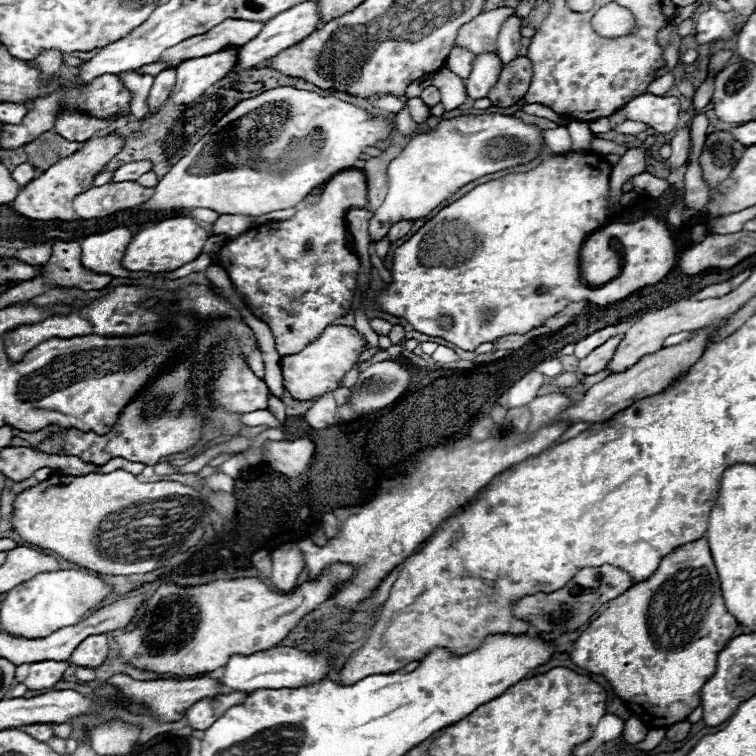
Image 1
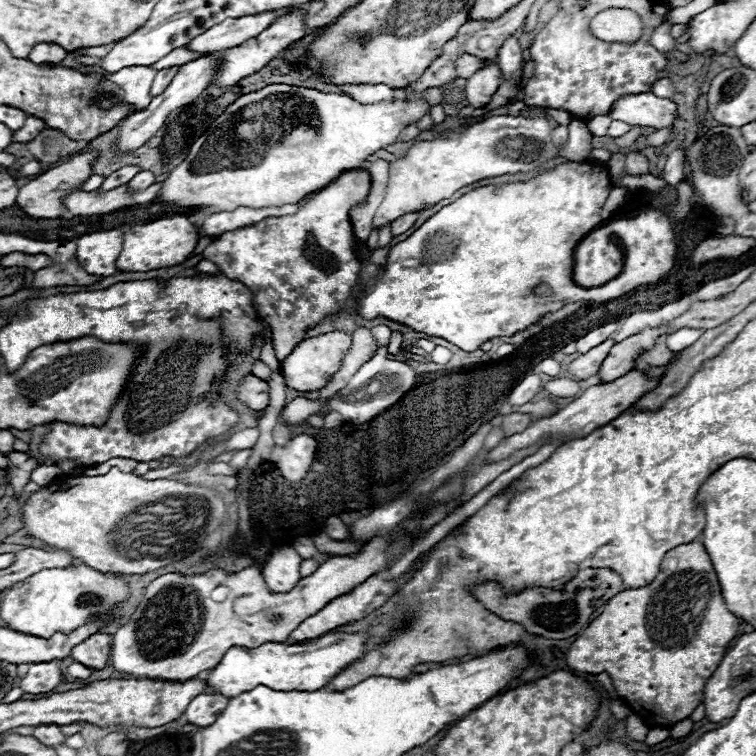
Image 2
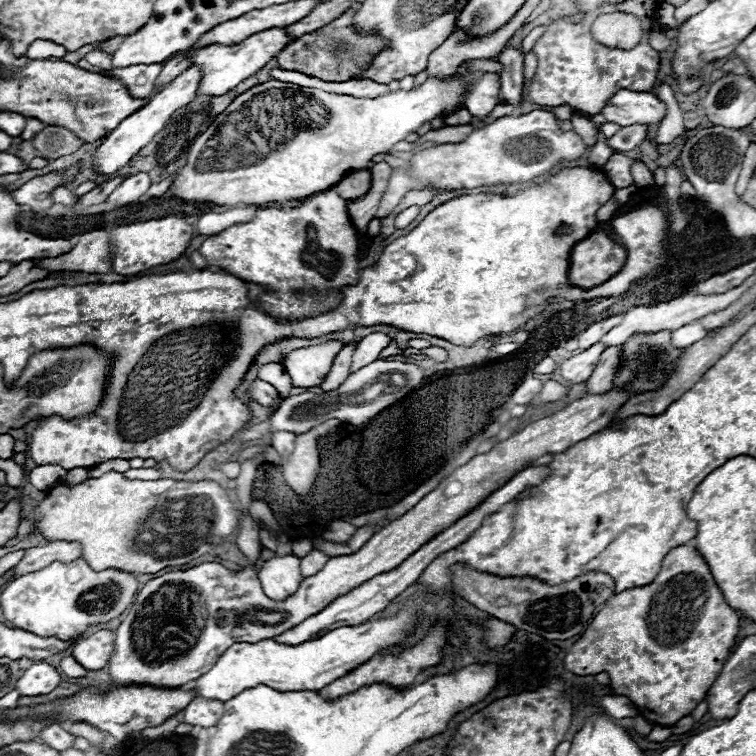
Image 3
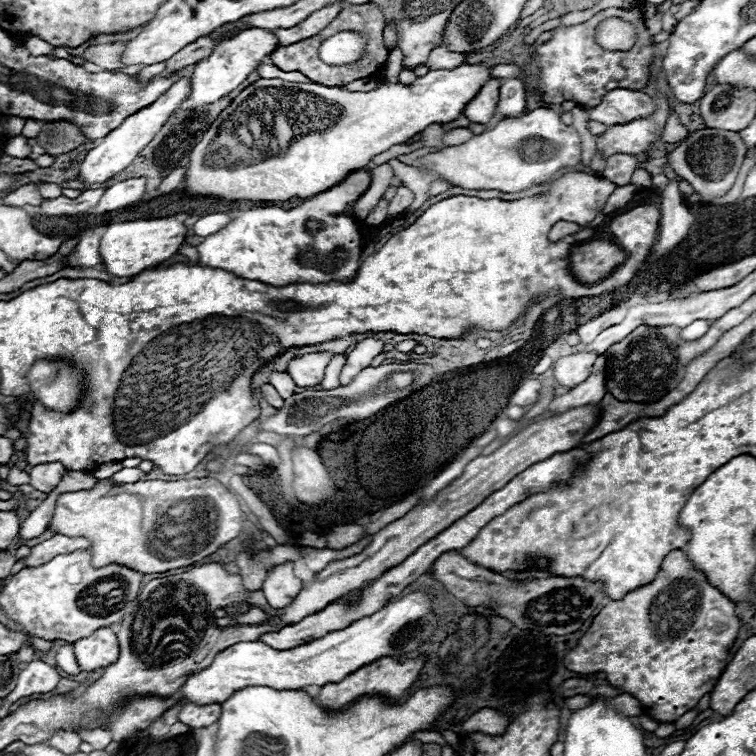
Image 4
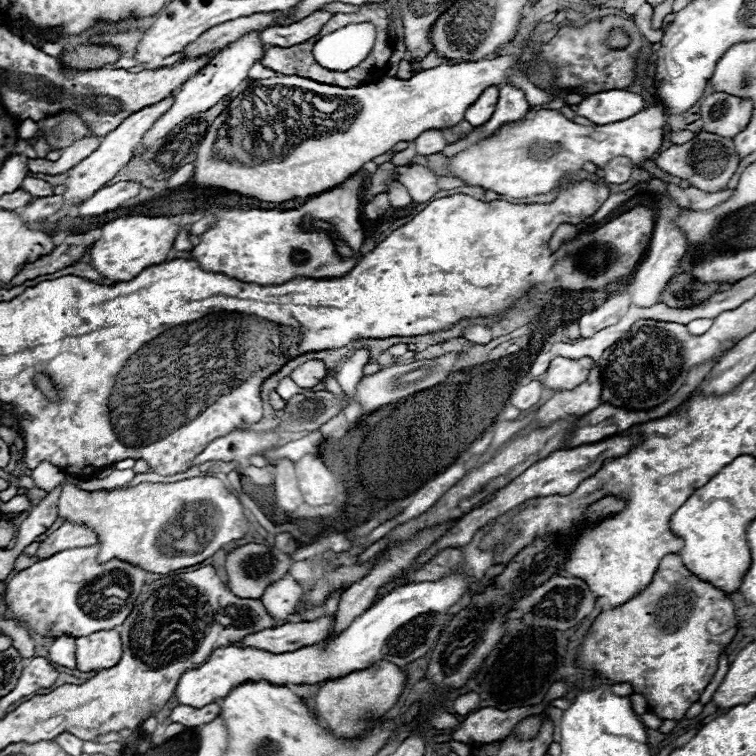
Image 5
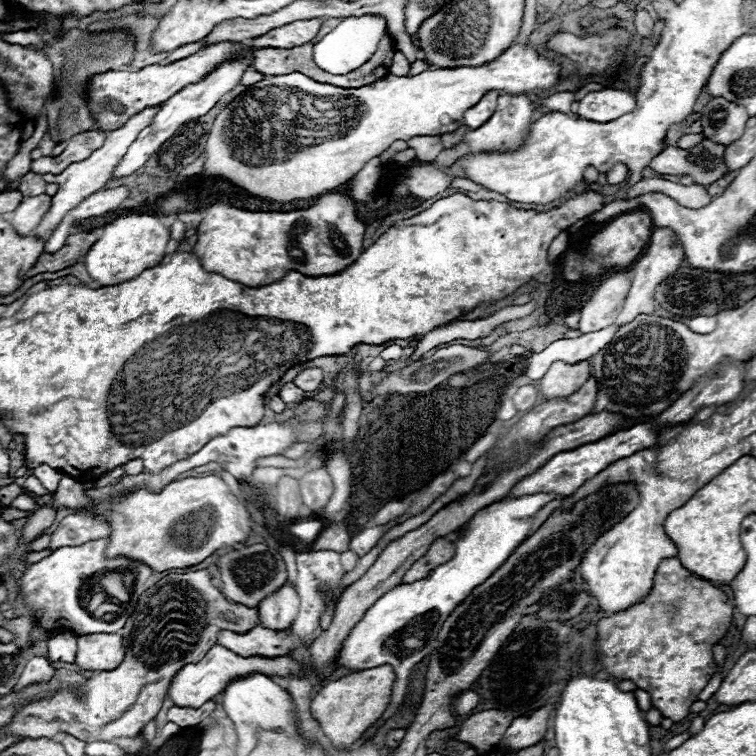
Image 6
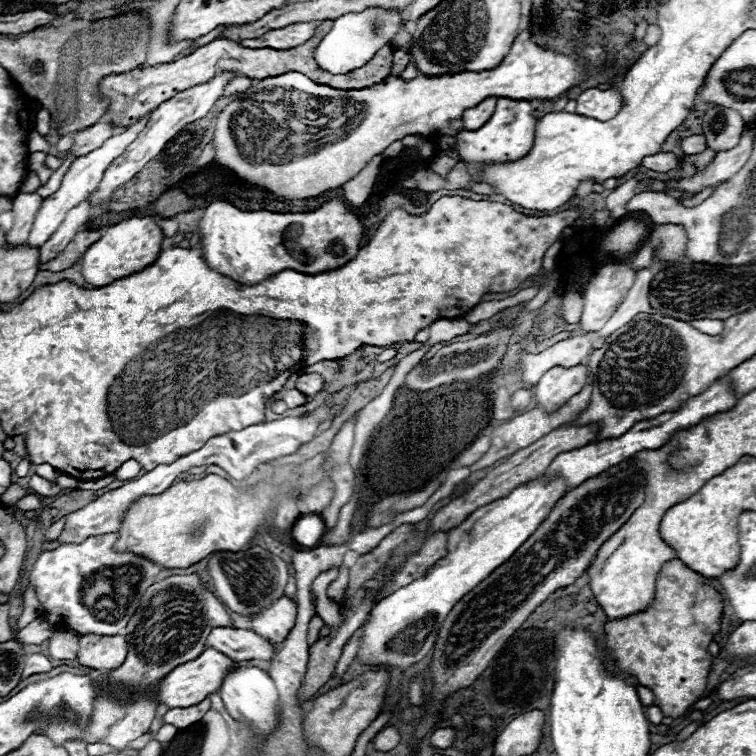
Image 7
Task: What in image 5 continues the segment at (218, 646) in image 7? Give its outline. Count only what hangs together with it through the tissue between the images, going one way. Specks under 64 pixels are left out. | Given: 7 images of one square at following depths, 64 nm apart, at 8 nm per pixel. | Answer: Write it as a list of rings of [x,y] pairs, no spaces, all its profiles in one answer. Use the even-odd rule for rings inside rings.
[[[320,616],[316,622],[288,622],[278,628],[266,628],[248,634],[244,640],[232,642],[232,646],[256,646],[260,650],[272,650],[272,654],[282,654],[284,650],[298,650],[300,646],[312,646],[320,642],[332,624],[334,616]]]

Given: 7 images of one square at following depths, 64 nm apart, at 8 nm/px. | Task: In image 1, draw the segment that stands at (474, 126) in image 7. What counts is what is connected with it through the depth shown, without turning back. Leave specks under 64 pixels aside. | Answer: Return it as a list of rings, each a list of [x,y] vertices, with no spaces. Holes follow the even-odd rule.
[[[478,54],[474,58],[472,74],[466,78],[466,94],[474,100],[488,98],[490,88],[498,82],[502,70],[502,62],[498,54]]]

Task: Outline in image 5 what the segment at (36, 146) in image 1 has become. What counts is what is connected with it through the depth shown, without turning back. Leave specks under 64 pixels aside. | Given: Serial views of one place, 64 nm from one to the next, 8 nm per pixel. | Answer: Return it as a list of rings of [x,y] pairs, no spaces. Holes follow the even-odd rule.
[[[60,112],[42,120],[42,136],[52,148],[66,148],[76,138],[82,138],[86,134],[90,134],[88,124],[84,124],[82,118],[74,112]]]

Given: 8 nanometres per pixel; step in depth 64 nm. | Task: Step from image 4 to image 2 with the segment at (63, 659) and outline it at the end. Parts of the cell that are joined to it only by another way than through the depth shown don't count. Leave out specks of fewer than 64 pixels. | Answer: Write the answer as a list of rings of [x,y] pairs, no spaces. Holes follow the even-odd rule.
[[[74,660],[66,666],[66,672],[68,672],[70,676],[74,676],[74,678],[80,678],[80,680],[84,680],[84,678],[88,678],[88,676],[92,674],[90,668],[86,668],[86,666],[82,666],[82,664],[74,662]]]

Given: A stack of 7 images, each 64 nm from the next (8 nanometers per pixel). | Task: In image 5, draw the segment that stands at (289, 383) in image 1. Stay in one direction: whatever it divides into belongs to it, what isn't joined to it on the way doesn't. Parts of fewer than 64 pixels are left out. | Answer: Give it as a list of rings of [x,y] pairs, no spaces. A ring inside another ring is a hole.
[[[320,360],[306,362],[304,366],[296,368],[296,370],[290,374],[290,378],[292,378],[300,388],[304,388],[304,390],[310,390],[310,388],[318,386],[318,384],[324,380],[324,376],[326,376],[326,368],[324,368],[324,364],[322,364]]]

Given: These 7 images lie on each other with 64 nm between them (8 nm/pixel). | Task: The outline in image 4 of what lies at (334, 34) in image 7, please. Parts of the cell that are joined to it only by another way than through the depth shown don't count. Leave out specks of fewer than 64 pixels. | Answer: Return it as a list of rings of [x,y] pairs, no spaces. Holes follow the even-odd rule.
[[[344,30],[324,40],[318,48],[318,56],[322,62],[328,62],[330,66],[352,64],[362,58],[366,44],[368,44],[368,38],[364,34]]]

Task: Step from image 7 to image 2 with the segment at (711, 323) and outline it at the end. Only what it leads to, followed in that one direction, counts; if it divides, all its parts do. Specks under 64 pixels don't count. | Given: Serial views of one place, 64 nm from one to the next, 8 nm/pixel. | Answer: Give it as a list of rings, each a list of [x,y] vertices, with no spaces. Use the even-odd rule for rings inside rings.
[[[692,328],[676,330],[676,332],[672,332],[672,334],[668,336],[666,344],[668,344],[668,348],[670,348],[670,350],[678,352],[678,350],[688,348],[690,344],[694,344],[694,342],[696,342],[696,340],[698,340],[702,334],[704,334],[704,330],[692,330]]]

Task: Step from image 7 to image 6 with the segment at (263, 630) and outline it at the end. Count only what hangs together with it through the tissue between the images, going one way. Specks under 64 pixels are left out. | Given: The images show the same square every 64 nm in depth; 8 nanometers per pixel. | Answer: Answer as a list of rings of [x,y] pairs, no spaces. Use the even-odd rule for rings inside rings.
[[[286,584],[260,602],[260,626],[268,630],[288,630],[298,614],[298,594]]]

